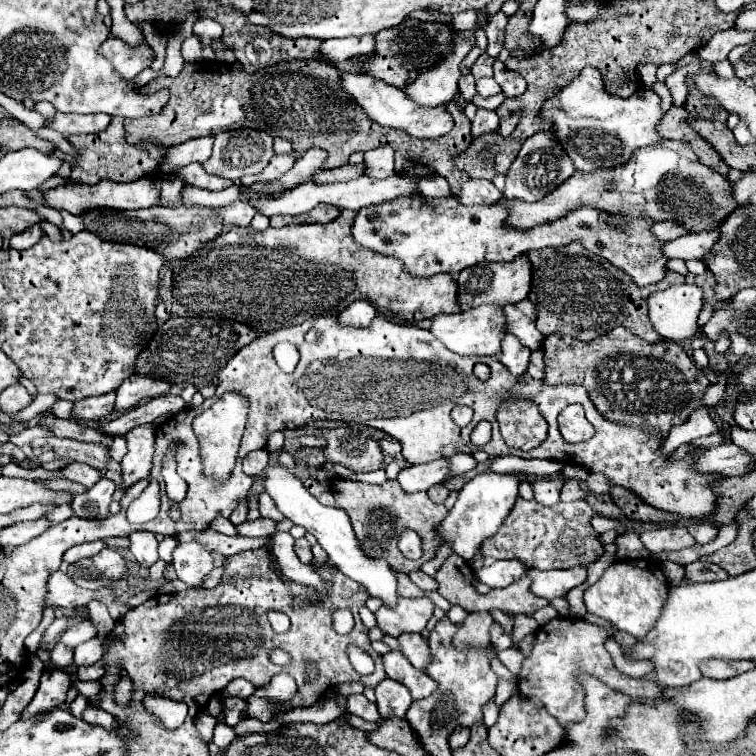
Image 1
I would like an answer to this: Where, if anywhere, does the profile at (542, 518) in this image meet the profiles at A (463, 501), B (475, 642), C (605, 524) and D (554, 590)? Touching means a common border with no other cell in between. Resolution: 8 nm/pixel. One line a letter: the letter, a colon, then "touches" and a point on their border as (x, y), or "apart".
A: touches (500, 525)
B: apart
C: touches (592, 524)
D: touches (557, 568)

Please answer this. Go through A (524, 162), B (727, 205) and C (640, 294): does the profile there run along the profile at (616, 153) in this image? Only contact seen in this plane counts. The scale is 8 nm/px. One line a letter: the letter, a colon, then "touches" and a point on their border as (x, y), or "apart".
A: touches (563, 148)
B: touches (639, 148)
C: apart

